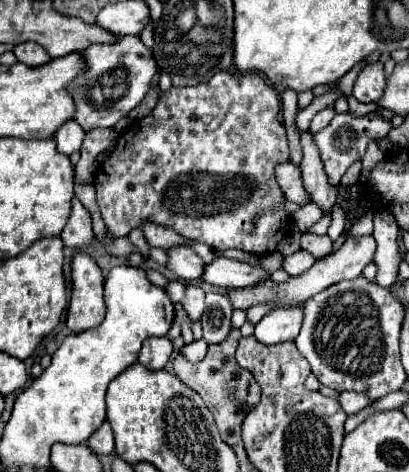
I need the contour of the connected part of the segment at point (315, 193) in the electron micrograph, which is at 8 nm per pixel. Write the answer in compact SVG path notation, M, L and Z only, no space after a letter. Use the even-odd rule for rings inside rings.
M311 131L301 135L301 145L303 145L303 163L301 163L303 185L305 185L307 193L311 195L311 201L321 207L323 215L333 213L333 205L337 203L337 187L331 187L327 183L323 163L319 159L317 147L313 143Z

